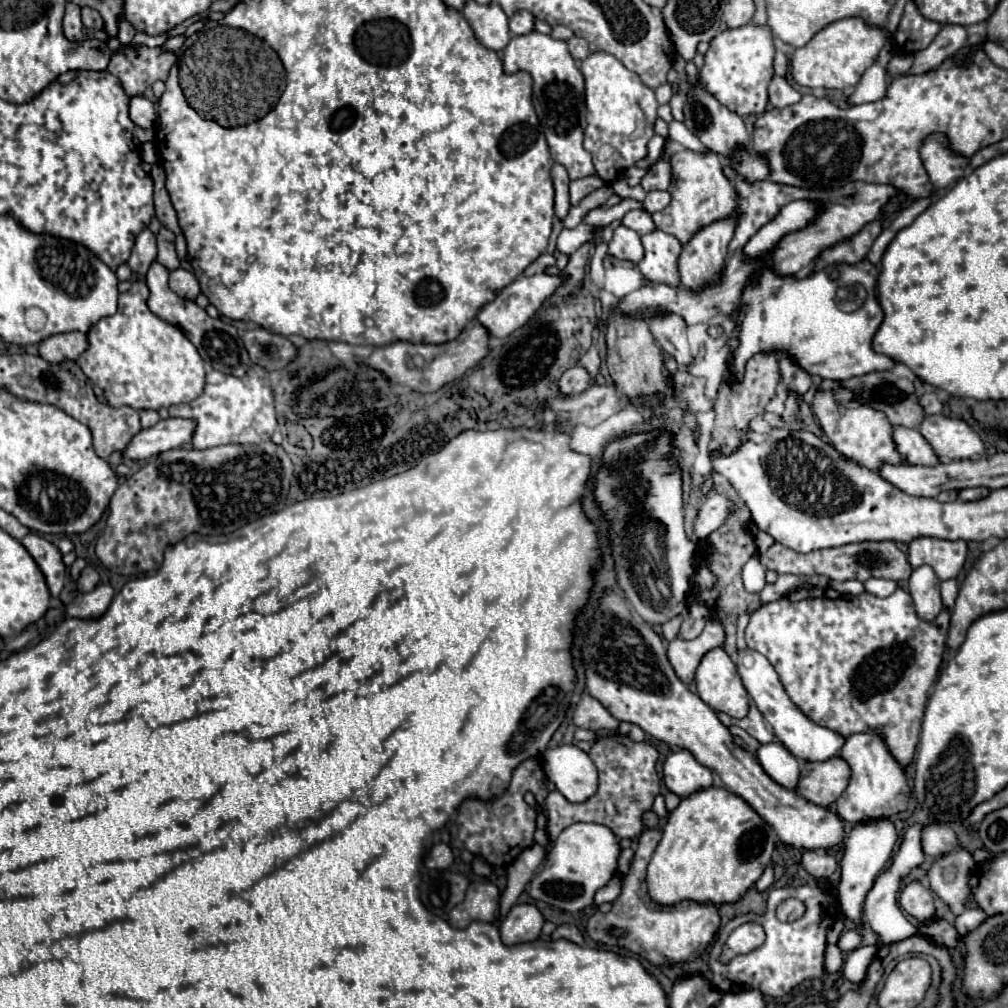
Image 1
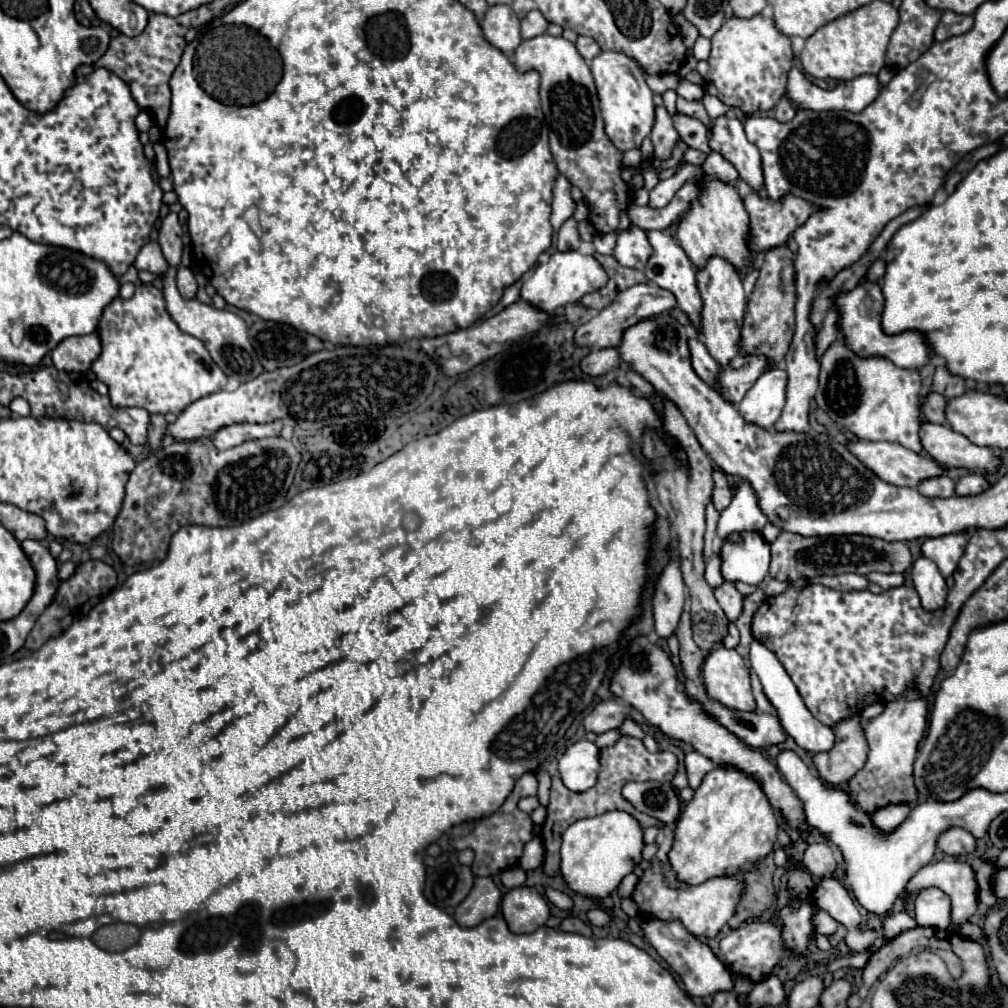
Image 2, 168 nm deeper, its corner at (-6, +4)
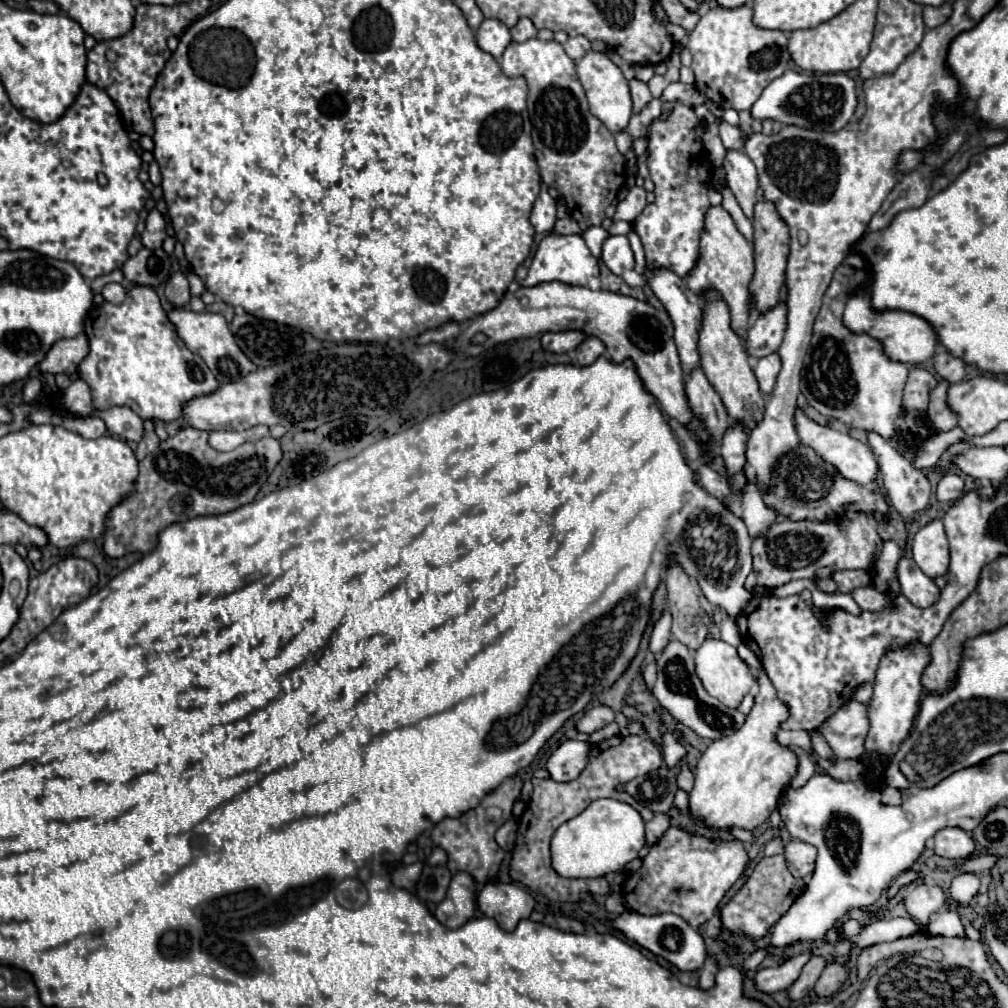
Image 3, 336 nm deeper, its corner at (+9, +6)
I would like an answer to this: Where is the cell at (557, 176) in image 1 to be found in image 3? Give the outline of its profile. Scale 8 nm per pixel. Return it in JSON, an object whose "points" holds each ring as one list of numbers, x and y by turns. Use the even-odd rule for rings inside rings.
{"points":[[542,185,540,195,534,203,530,223,536,229,536,233,550,233,550,229,556,223,556,201,548,195,548,185]]}

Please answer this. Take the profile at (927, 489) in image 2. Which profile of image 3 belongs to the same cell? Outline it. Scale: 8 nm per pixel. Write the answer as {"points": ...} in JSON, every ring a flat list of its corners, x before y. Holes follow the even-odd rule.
{"points":[[866,431,868,445,880,461,880,473,884,471,884,487,896,513,922,513,930,499,930,483,926,475,912,467,910,461,900,461,900,453,884,441,878,433]]}

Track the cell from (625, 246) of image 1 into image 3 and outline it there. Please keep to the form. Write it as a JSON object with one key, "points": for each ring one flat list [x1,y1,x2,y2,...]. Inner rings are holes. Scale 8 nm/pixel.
{"points":[[612,235,602,245,602,261,614,275,622,275,626,269,634,269,634,253,626,235]]}

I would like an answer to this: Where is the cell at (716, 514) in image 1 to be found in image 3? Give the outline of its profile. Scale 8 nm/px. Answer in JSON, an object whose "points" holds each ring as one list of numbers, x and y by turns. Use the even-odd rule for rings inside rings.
{"points":[[702,465,698,469,698,481,710,495,714,495,718,499,724,499,730,493,730,481,706,465]]}

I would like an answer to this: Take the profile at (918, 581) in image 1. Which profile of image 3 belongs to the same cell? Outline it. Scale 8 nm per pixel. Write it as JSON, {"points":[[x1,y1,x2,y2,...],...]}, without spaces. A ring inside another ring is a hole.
{"points":[[902,557,898,563,898,581,904,597,916,607,930,607,938,601,940,589,938,585,920,571,914,559]]}

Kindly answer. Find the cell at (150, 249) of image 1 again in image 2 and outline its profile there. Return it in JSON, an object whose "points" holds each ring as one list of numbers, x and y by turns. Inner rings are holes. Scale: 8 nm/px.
{"points":[[149,241,141,247,137,259,135,259,135,267,141,271,151,271,153,275,161,275,165,273,165,269,169,267,167,261,163,259,163,253,161,253,161,247,157,241]]}

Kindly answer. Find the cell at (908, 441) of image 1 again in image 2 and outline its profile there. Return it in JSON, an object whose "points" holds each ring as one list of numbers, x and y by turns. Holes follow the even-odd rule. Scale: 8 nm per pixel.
{"points":[[923,423,919,429,919,439,923,449,941,465,945,467,963,467,969,471,995,471,999,465,999,459,991,455,991,449,987,447,977,447,973,445,967,437,951,431,945,425,935,425,935,423]]}

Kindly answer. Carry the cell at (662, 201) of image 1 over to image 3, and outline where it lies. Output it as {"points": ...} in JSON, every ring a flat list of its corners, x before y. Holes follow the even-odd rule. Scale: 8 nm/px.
{"points":[[632,187,628,195,618,203,614,219,622,219,632,223,646,207,646,189,644,187]]}

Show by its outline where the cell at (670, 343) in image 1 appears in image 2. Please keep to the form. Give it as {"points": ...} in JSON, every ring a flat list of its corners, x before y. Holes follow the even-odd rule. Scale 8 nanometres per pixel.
{"points":[[691,337,691,339,689,339,689,351,691,351,693,371,695,371,705,383,715,381,715,377,717,377,717,373,719,373,719,365,717,365,717,361,709,355,707,347,705,347,697,337]]}

